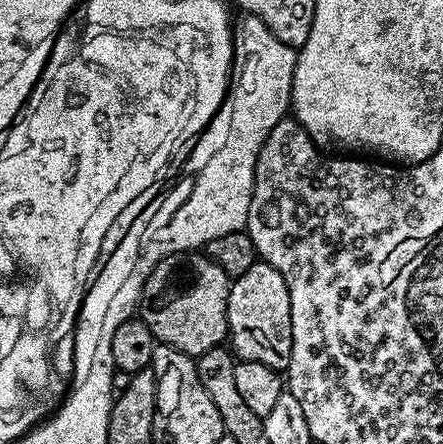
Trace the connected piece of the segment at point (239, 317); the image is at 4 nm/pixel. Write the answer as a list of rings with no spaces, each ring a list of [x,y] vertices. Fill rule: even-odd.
[[[264,260],[257,261],[254,266],[247,268],[243,276],[232,279],[229,287],[229,307],[227,308],[229,317],[228,341],[233,342],[231,350],[240,361],[258,362],[267,364],[267,368],[278,372],[285,372],[289,369],[291,360],[291,348],[293,347],[293,337],[291,336],[291,300],[287,292],[287,284],[283,276],[274,266],[269,265]]]

